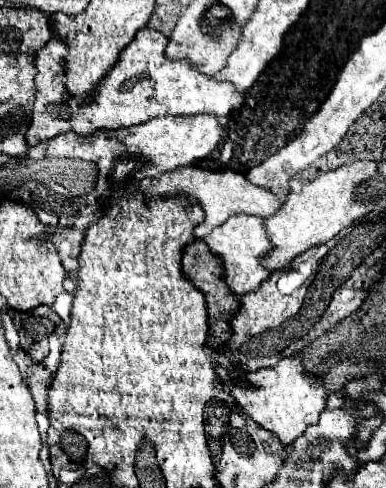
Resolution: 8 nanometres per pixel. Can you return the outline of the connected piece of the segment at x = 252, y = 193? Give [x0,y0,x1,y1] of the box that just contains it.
[142,166,284,238]

